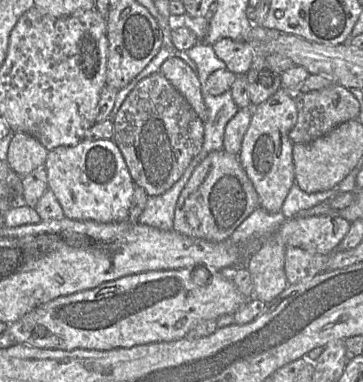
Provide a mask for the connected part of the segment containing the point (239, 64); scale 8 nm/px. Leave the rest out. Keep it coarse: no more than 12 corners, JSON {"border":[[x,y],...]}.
{"border":[[224,38],[212,46],[237,77],[246,76],[256,57],[248,42]]}

